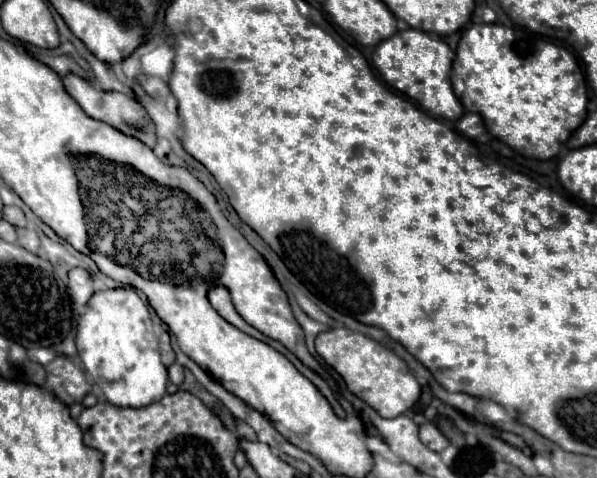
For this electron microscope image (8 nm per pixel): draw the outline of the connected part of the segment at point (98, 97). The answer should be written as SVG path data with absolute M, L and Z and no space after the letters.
M68 73L62 77L62 83L64 83L64 89L68 91L68 95L84 109L84 113L92 119L98 119L98 121L104 121L108 125L112 125L114 129L122 131L124 135L130 135L130 137L136 137L140 139L144 145L148 147L154 147L156 145L156 135L154 135L154 123L150 121L146 109L136 101L136 99L130 99L128 95L124 93L118 93L118 91L98 91L94 89L86 79L74 75L74 73Z

